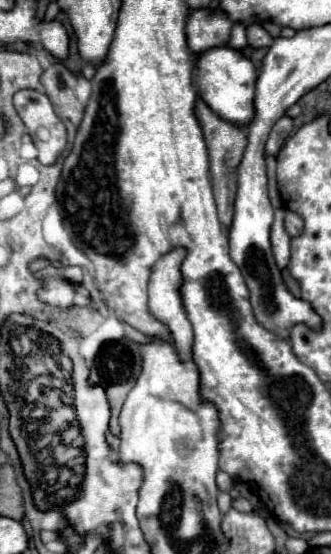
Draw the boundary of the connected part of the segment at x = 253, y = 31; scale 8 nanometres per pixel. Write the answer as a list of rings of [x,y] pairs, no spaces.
[[[252,24],[246,28],[248,32],[248,44],[252,48],[266,48],[272,44],[272,36],[260,26],[260,24]]]

